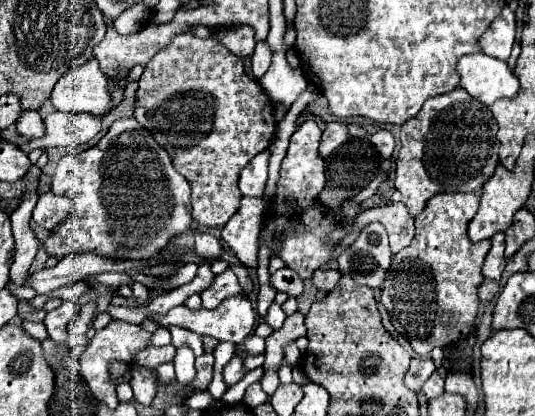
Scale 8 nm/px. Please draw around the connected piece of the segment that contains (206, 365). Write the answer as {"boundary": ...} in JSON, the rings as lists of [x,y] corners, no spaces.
{"boundary":[[[203,353],[195,359],[195,369],[197,369],[197,375],[195,379],[191,381],[189,389],[191,391],[201,391],[201,389],[207,389],[209,383],[211,383],[211,377],[213,377],[213,355],[211,353]]]}

